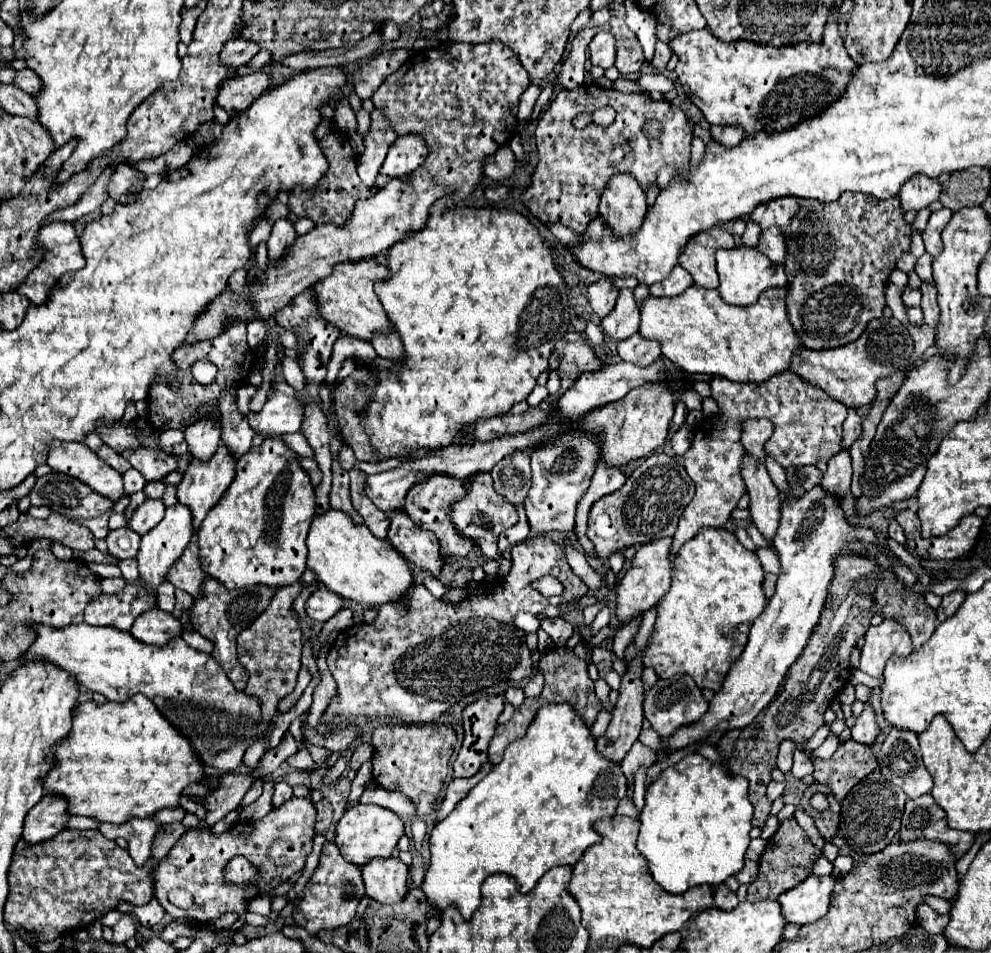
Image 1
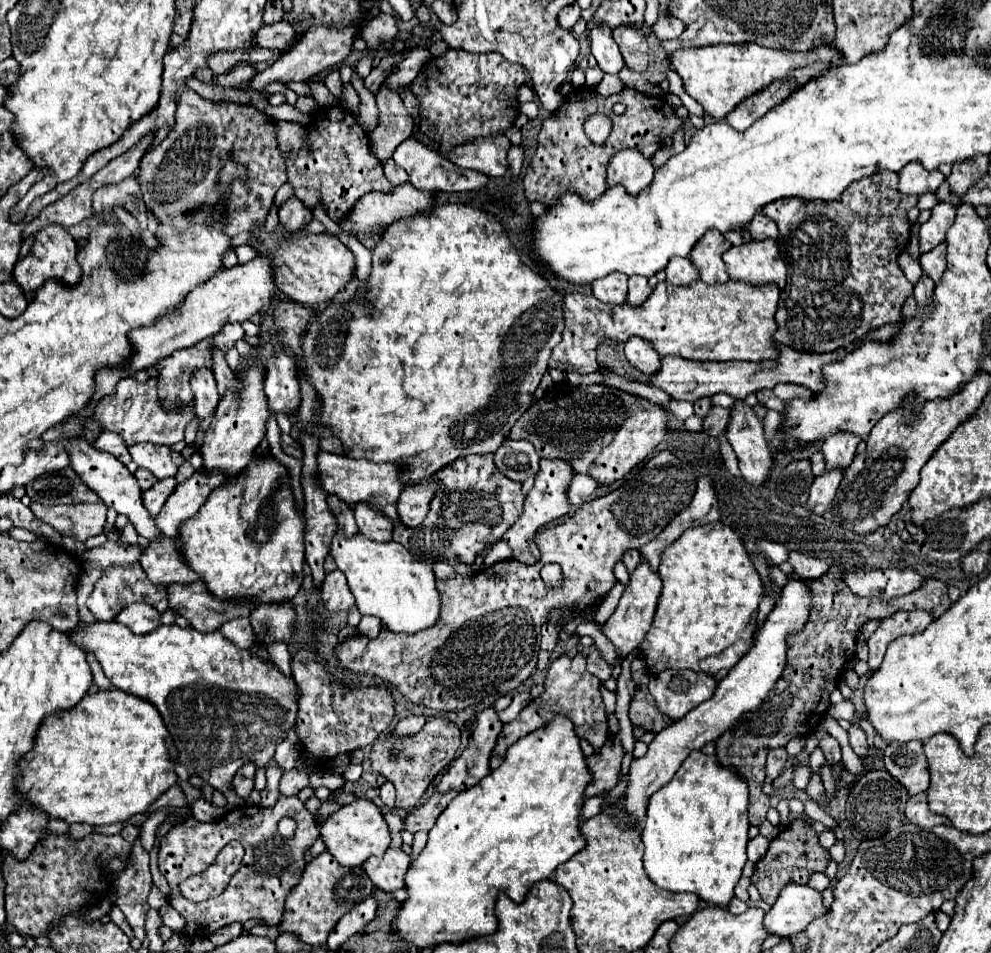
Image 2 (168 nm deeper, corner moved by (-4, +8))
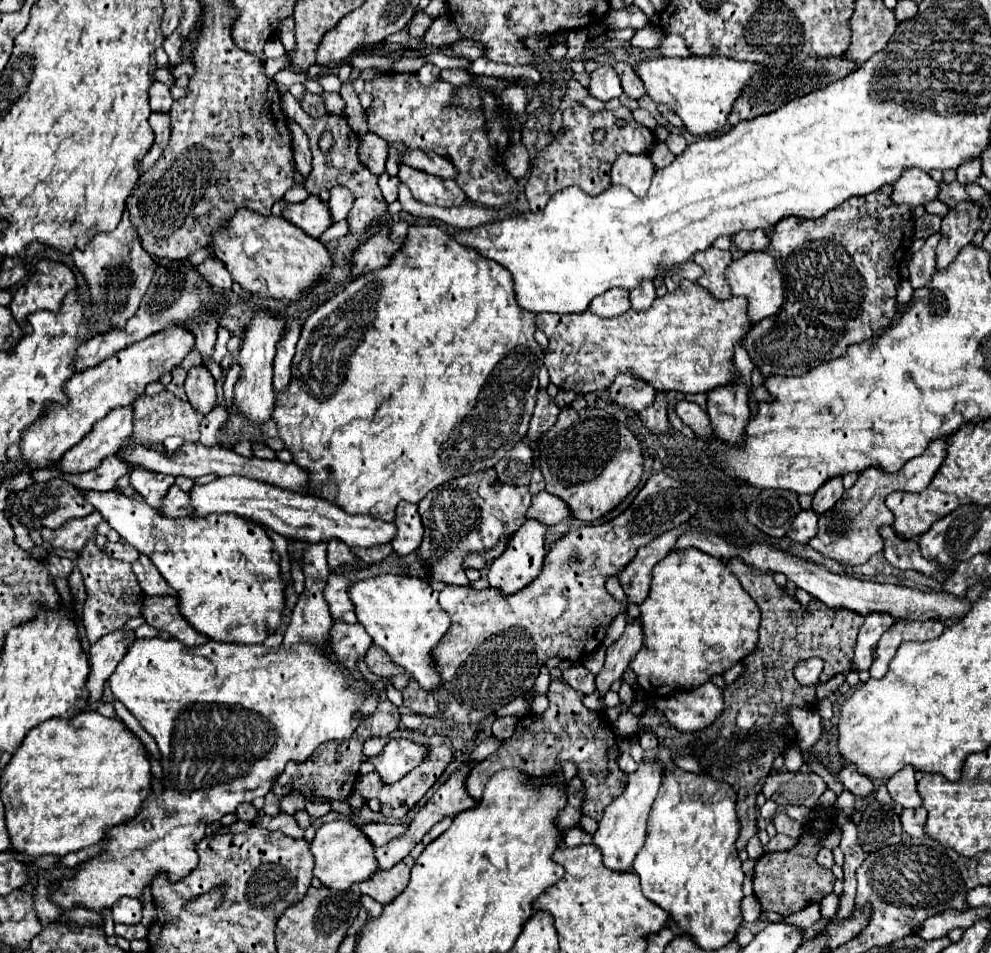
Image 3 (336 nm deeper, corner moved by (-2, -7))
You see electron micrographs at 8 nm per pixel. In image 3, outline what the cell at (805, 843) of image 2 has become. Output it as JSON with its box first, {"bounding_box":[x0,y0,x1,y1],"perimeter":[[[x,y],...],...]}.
{"bounding_box":[754,830,836,916],"perimeter":[[[804,830],[798,844],[786,852],[762,854],[754,868],[754,896],[760,900],[762,910],[778,912],[782,916],[790,916],[810,902],[820,902],[826,894],[832,892],[836,876],[832,870],[826,870],[816,864],[816,854],[820,844],[810,830]]]}

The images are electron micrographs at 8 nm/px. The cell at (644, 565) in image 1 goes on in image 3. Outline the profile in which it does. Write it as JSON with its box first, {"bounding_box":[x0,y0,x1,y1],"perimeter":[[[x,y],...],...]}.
{"bounding_box":[596,618,644,696],"perimeter":[[[634,618],[626,624],[624,634],[606,648],[606,664],[604,670],[596,676],[596,688],[600,696],[604,696],[614,680],[620,680],[624,670],[628,668],[630,660],[636,656],[636,652],[644,644],[644,630],[640,624],[640,618]]]}

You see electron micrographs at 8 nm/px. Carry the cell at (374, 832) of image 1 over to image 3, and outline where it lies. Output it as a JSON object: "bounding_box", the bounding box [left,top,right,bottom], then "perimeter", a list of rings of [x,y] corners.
{"bounding_box":[310,820,378,890],"perimeter":[[[334,820],[326,822],[316,830],[314,840],[310,842],[310,852],[314,854],[314,876],[328,888],[348,890],[352,884],[366,880],[376,868],[378,860],[374,856],[374,846],[358,824],[352,820]]]}

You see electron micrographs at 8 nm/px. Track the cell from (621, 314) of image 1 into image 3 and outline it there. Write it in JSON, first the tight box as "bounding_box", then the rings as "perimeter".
{"bounding_box":[630,282,656,310],"perimeter":[[[644,282],[630,292],[630,304],[634,310],[648,310],[656,298],[656,288],[652,282]]]}

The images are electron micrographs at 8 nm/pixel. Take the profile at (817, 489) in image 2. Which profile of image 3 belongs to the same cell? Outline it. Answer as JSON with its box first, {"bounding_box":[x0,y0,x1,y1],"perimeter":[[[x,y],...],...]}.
{"bounding_box":[788,508,818,544],"perimeter":[[[810,508],[810,510],[802,510],[796,520],[792,522],[792,528],[788,530],[788,536],[796,542],[806,544],[812,536],[816,536],[818,532],[818,514]]]}

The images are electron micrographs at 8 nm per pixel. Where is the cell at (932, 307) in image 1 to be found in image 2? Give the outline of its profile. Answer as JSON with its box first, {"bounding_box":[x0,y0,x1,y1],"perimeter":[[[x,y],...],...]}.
{"bounding_box":[920,241,946,283],"perimeter":[[[942,241],[938,247],[934,247],[930,253],[924,253],[920,257],[922,269],[930,275],[930,279],[936,283],[940,281],[944,269],[946,269],[946,241]]]}

